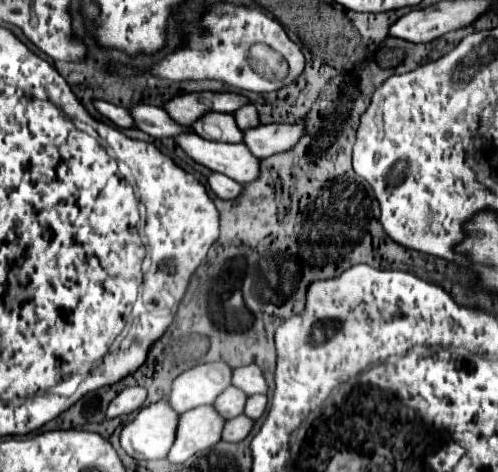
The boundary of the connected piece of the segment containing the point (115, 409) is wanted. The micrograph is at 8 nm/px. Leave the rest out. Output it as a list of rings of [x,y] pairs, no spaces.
[[[125,387],[109,405],[107,409],[107,419],[113,417],[121,417],[121,415],[129,415],[137,409],[143,407],[147,399],[147,389],[145,387]]]

